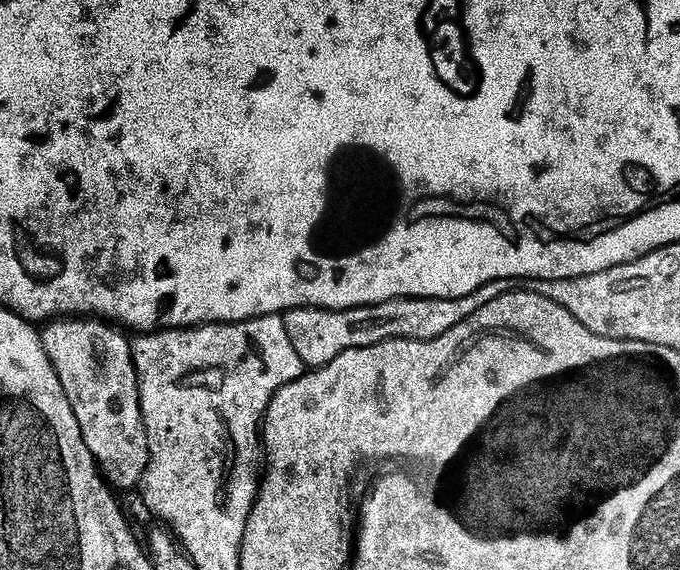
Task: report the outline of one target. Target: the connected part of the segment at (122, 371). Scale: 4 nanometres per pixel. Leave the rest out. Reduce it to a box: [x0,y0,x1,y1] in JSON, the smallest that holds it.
[42,318,148,490]

